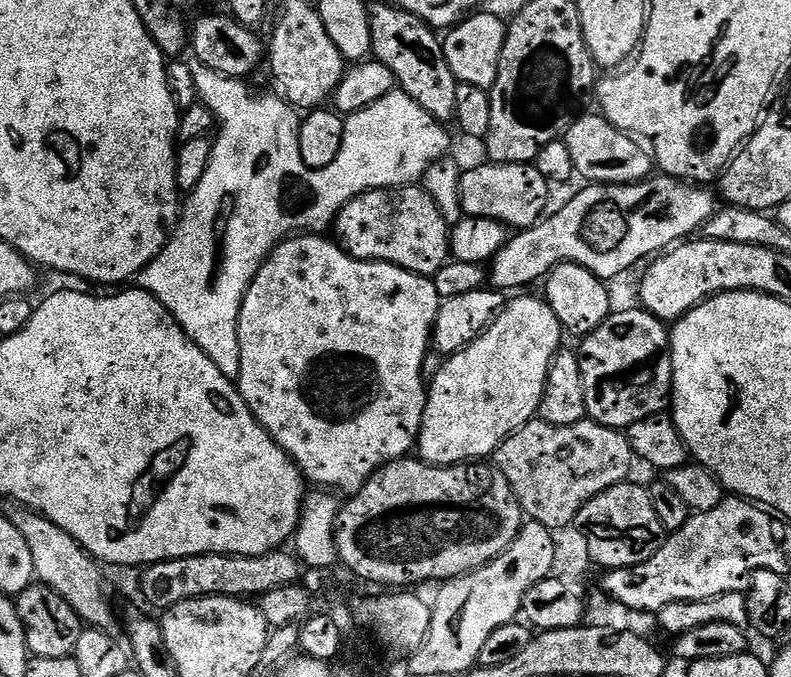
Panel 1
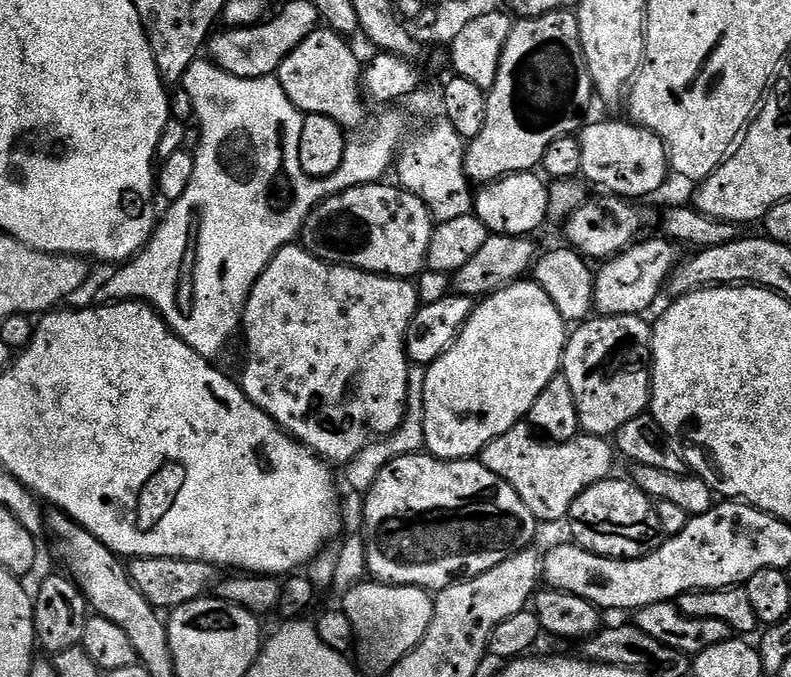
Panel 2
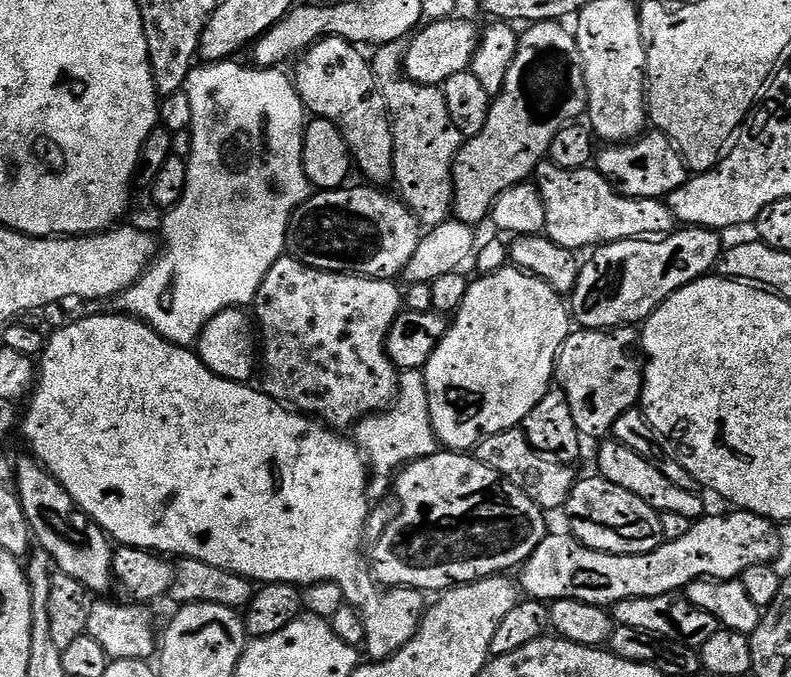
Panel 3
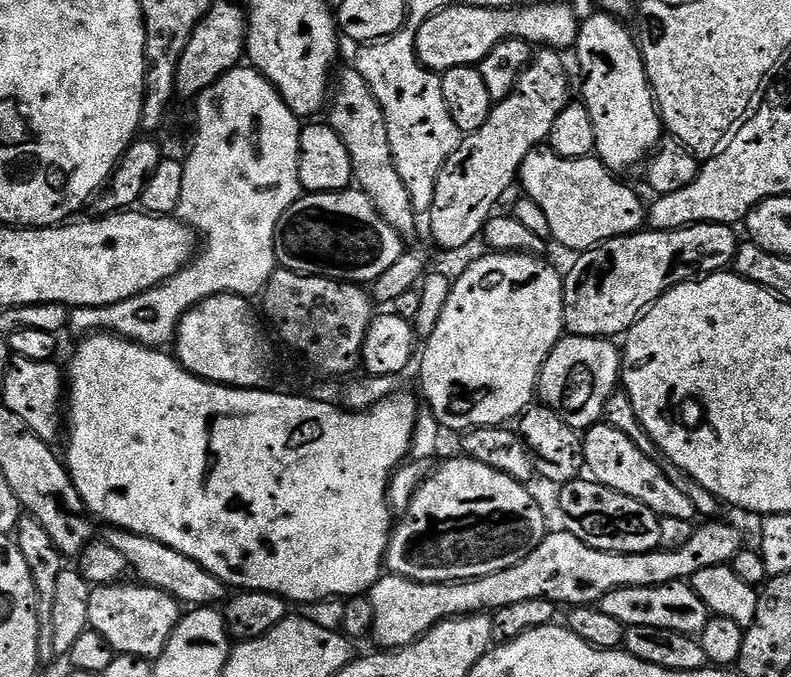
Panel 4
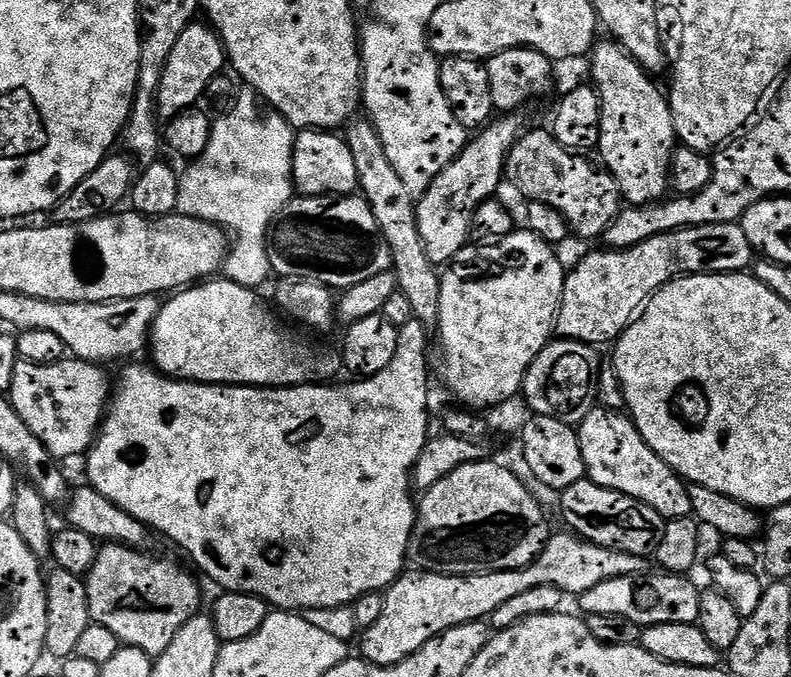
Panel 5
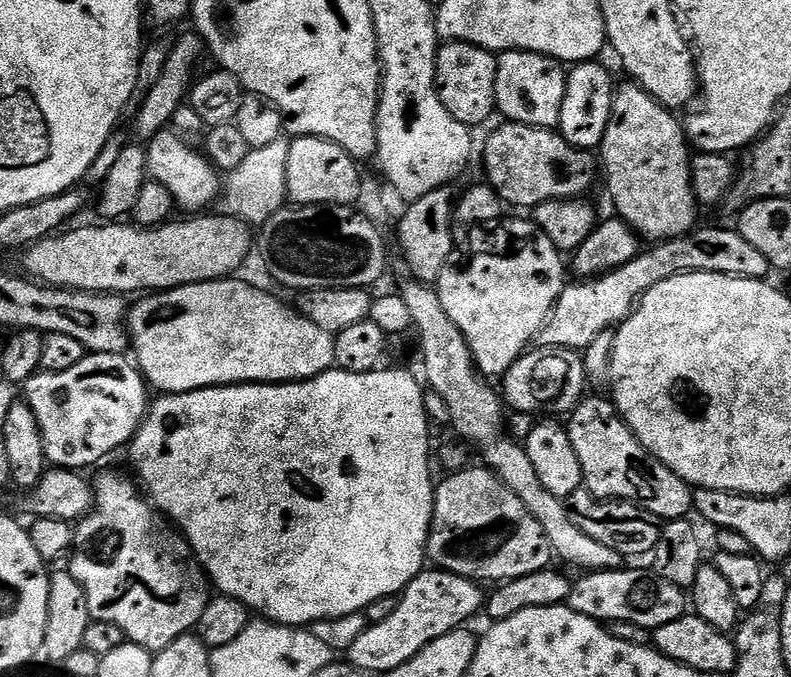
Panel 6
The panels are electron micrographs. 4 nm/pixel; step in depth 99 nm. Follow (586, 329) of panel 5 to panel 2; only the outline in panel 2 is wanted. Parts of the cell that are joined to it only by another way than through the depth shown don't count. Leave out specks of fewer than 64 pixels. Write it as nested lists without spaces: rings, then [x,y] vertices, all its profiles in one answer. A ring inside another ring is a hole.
[[[667,239],[643,240],[599,265],[600,272],[598,268],[594,290],[594,308],[599,315],[638,316],[647,313],[647,308],[659,298],[660,291],[665,291],[678,263],[677,245]]]

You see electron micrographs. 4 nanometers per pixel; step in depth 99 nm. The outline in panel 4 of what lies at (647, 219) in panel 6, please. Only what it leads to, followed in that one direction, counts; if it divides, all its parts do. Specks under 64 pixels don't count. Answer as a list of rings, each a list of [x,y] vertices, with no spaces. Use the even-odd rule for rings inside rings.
[[[593,11],[593,16],[584,16],[580,34],[574,45],[580,72],[584,75],[584,96],[582,102],[590,110],[590,122],[594,122],[596,139],[595,155],[614,174],[624,174],[635,164],[643,165],[656,151],[666,129],[660,119],[660,109],[656,107],[656,97],[644,69],[644,55],[640,53],[637,37],[627,28],[623,19],[609,16],[606,12]]]

